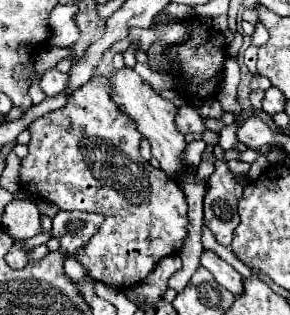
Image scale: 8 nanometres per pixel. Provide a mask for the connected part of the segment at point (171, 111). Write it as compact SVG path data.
M121 68L121 70L115 70L111 76L109 76L111 84L113 84L113 92L111 92L111 98L113 102L119 106L119 110L123 110L125 114L129 114L135 122L137 122L137 128L139 132L149 138L151 142L151 150L153 150L153 156L161 162L161 170L179 182L179 186L183 188L185 192L185 198L189 202L189 234L185 238L185 244L179 252L181 260L183 260L183 268L173 274L169 278L169 286L175 288L177 292L183 290L189 282L189 278L193 276L193 272L197 270L199 266L199 256L203 254L203 246L201 246L201 226L203 226L203 196L205 196L205 190L207 190L207 182L201 182L197 180L197 172L183 160L183 154L185 154L185 148L187 148L187 142L185 142L185 136L179 132L179 128L175 126L175 116L177 116L177 106L165 98L161 98L147 82L141 80L141 76L131 70L131 68Z

